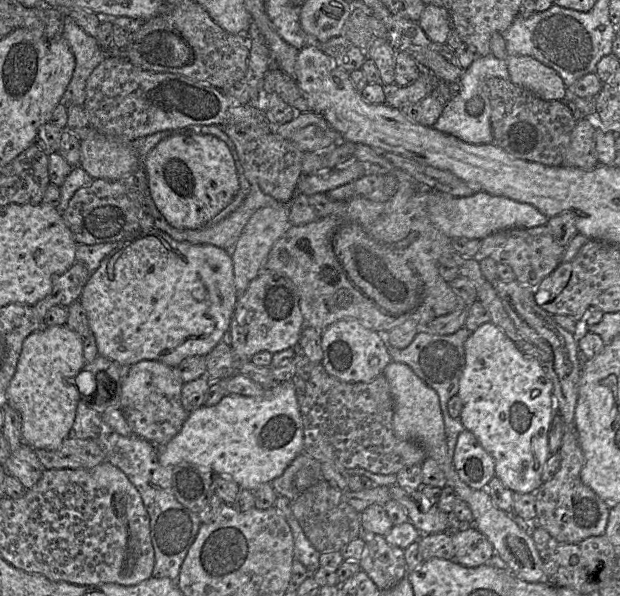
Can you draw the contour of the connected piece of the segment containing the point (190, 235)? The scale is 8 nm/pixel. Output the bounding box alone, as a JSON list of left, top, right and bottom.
[147,125,288,251]

